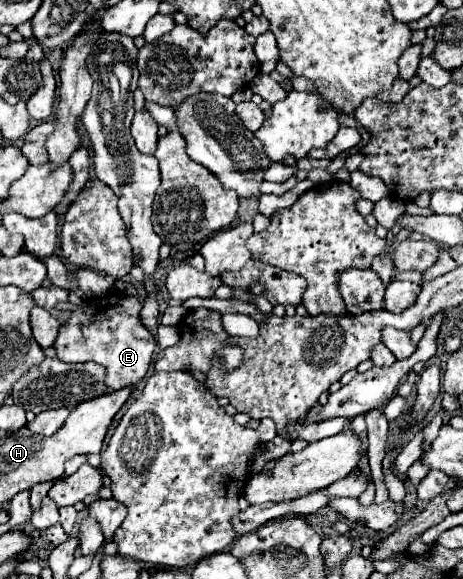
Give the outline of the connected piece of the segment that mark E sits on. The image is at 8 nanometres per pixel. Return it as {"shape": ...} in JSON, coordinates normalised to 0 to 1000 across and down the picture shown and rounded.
{"shape":[[[240,503],[235,509],[214,516],[192,516],[171,537],[153,541],[145,561],[127,568],[127,582],[114,596],[123,620],[140,627],[205,623],[214,630],[227,630],[227,661],[240,672],[266,672],[305,658],[322,637],[326,613],[335,606],[335,585],[305,561],[300,537],[305,523],[292,513],[257,509],[253,503]]]}

